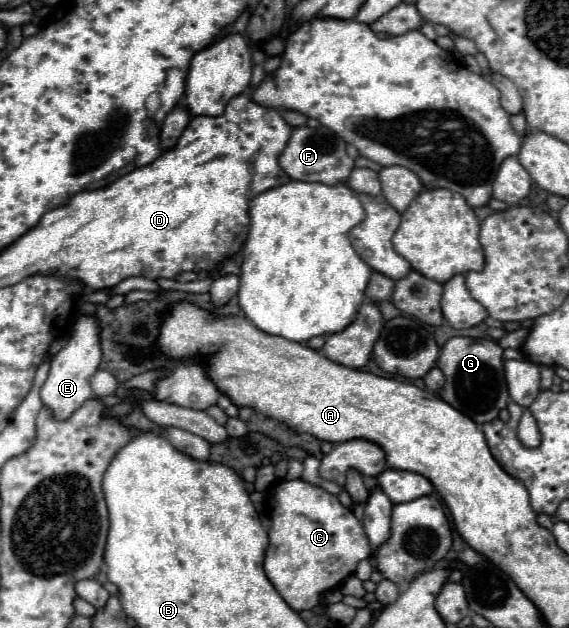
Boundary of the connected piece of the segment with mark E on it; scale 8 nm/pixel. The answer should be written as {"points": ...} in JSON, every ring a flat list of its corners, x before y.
{"points":[[79,315,75,321,75,327,71,331,69,343,53,357,49,377,41,387,41,399,53,411,53,417,69,419,73,415,73,411,77,411,87,399,93,397,89,381,95,375,95,371,99,369,99,363,103,357,99,335,101,335,99,319,95,315]]}

